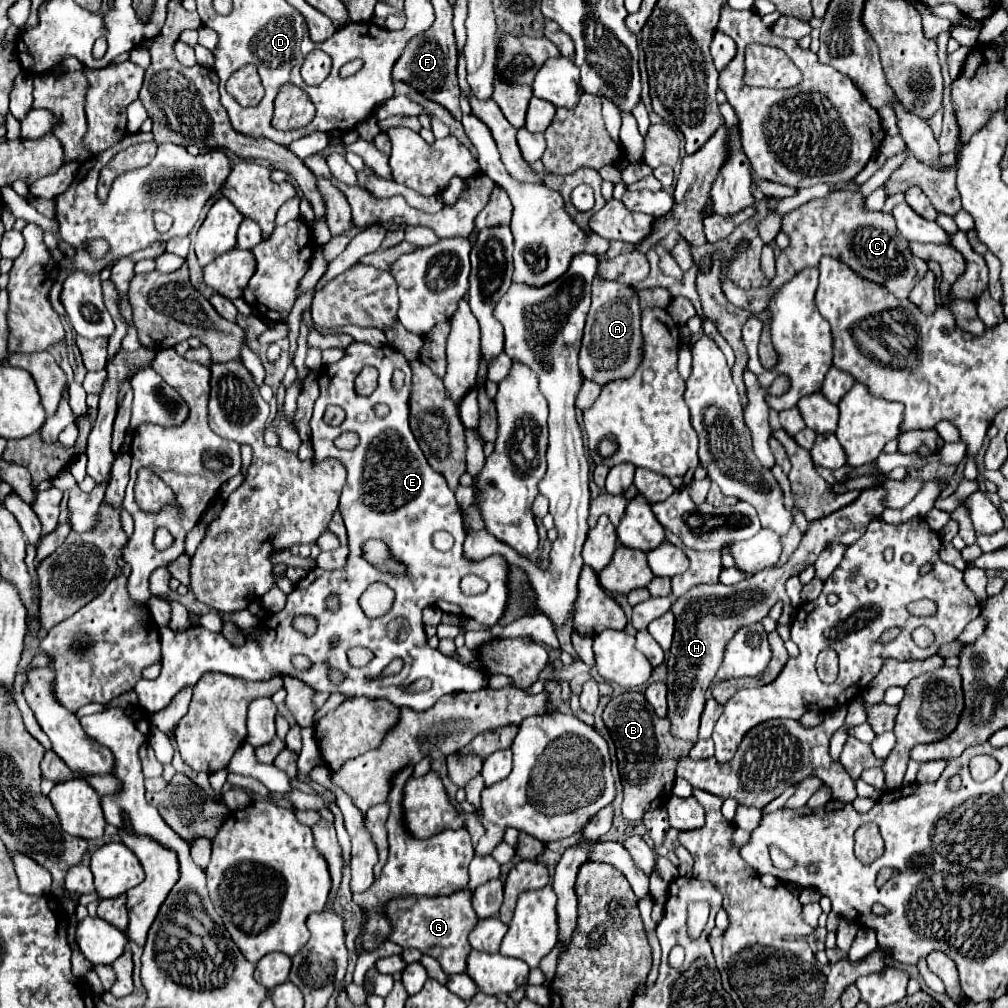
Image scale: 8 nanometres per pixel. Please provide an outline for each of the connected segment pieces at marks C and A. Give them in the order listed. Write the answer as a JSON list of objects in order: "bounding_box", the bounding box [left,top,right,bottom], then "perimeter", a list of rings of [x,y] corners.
[{"bounding_box":[768,191,920,299],"perimeter":[[[836,191],[824,199],[812,199],[798,209],[784,215],[784,233],[790,237],[790,245],[776,258],[776,275],[770,281],[768,293],[778,289],[786,279],[794,277],[802,267],[816,267],[822,255],[844,259],[850,251],[850,267],[858,275],[882,283],[898,299],[908,297],[910,287],[920,277],[916,257],[910,253],[902,235],[896,235],[896,223],[892,214],[880,211],[864,211],[864,199],[856,193]]]},{"bounding_box":[580,279,642,385],"perimeter":[[[594,279],[592,307],[580,347],[580,373],[600,385],[634,375],[642,363],[642,331],[640,331],[640,297],[638,291],[616,281]]]}]

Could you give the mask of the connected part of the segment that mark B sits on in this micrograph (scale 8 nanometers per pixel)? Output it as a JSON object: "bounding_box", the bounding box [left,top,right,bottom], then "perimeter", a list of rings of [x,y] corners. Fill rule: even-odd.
{"bounding_box":[604,691,692,821],"perimeter":[[[626,691],[614,699],[604,709],[604,723],[610,731],[612,741],[618,747],[618,765],[624,783],[624,803],[622,813],[630,821],[642,821],[644,813],[654,811],[672,797],[674,777],[676,777],[676,757],[688,755],[692,741],[678,739],[670,733],[670,719],[662,719],[654,713],[654,707],[638,691]]]}

